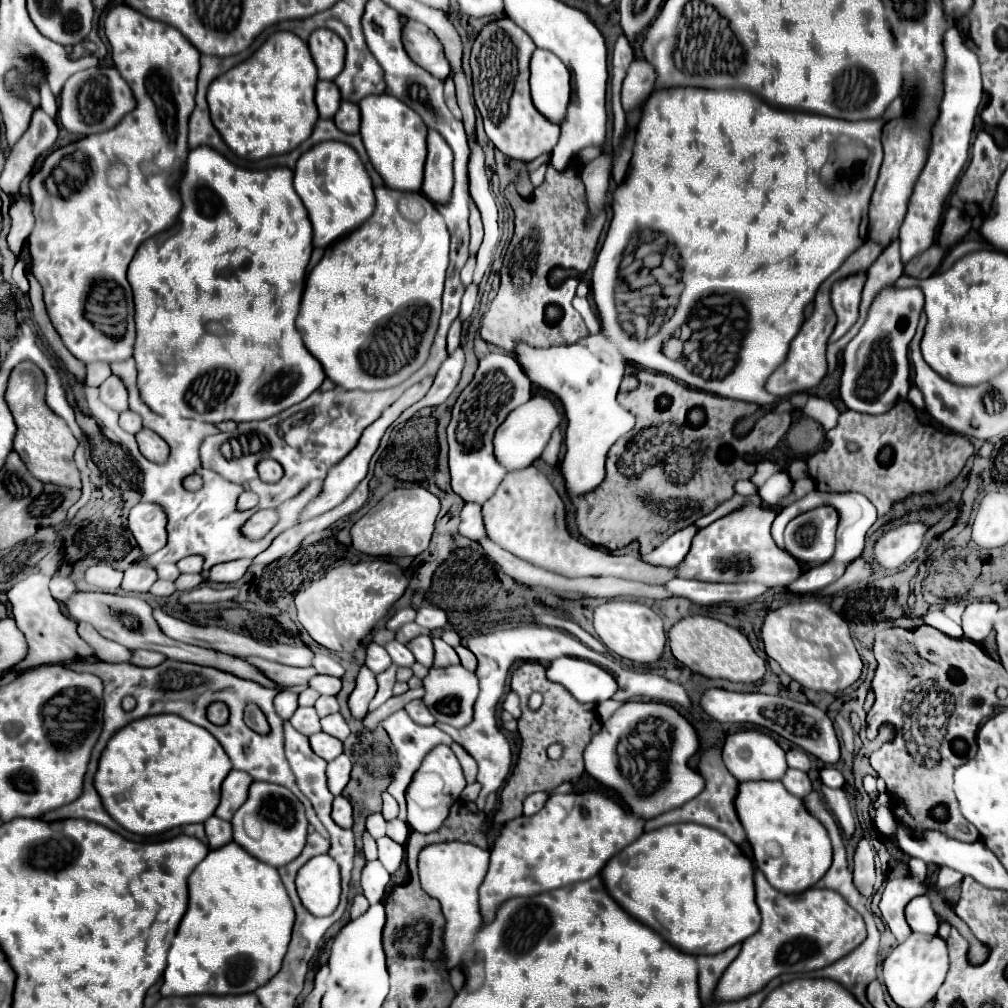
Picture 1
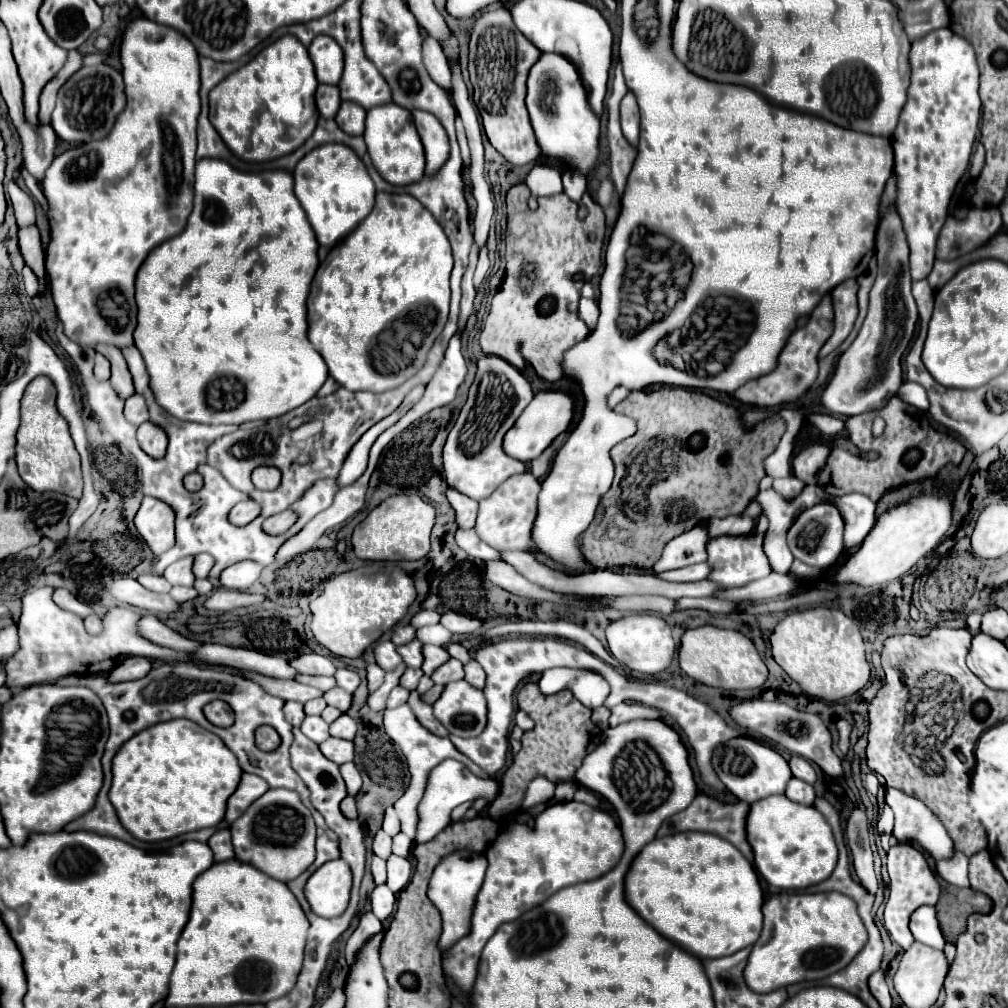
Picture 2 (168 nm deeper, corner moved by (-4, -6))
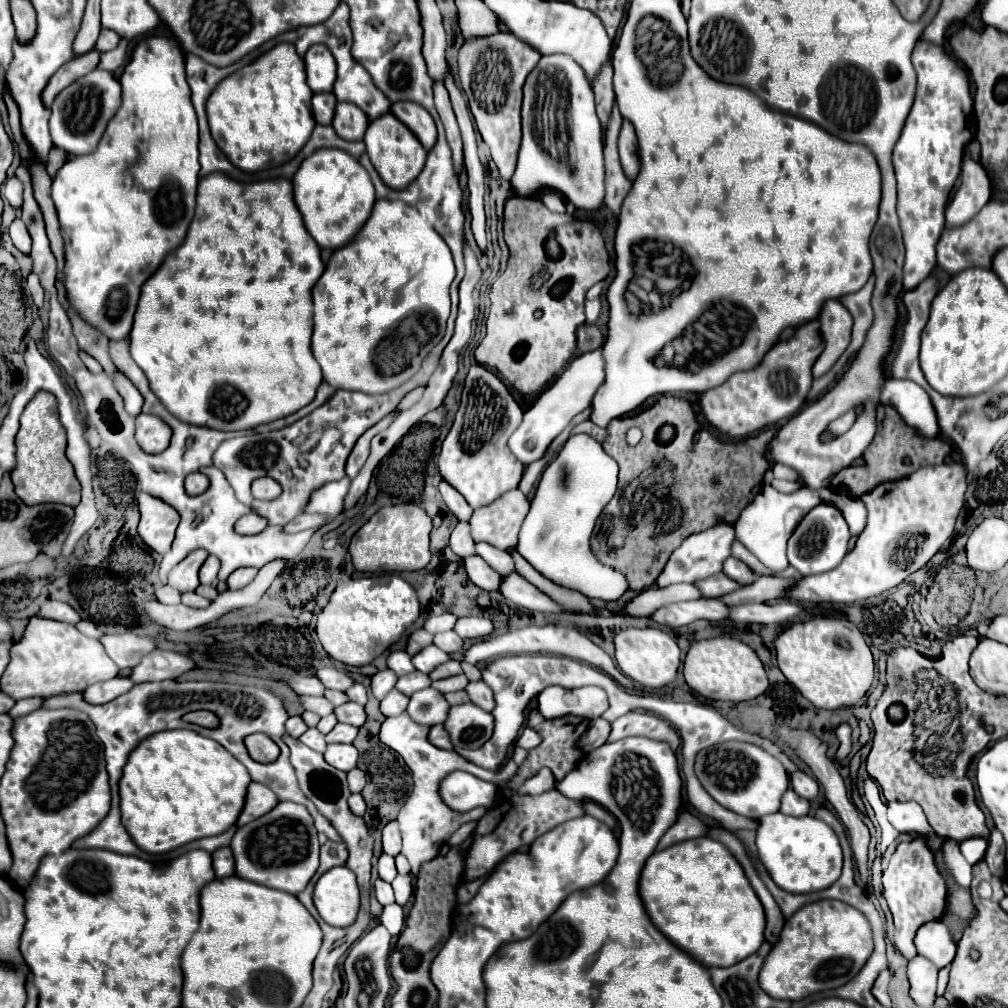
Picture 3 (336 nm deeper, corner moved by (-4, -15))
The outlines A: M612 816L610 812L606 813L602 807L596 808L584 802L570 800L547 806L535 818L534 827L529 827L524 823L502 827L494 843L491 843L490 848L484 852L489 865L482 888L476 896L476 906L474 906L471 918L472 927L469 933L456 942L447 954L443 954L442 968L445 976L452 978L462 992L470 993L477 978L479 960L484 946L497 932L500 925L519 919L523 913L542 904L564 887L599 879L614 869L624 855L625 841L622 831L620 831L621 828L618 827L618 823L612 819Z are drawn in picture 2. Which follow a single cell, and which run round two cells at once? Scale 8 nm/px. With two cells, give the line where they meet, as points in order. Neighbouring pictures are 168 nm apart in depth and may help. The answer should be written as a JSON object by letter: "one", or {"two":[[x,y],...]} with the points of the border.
{"A":"one"}

